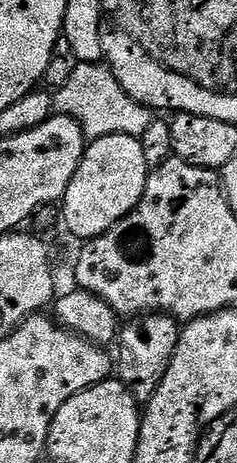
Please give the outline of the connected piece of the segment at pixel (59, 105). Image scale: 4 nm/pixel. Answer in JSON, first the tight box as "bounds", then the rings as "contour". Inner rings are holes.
{"bounds":[51,63,153,140],"contour":[[[78,63],[67,85],[54,93],[51,106],[56,115],[71,117],[76,121],[89,140],[115,133],[141,138],[153,121],[152,111],[146,105],[130,99],[113,72],[103,64]]]}

